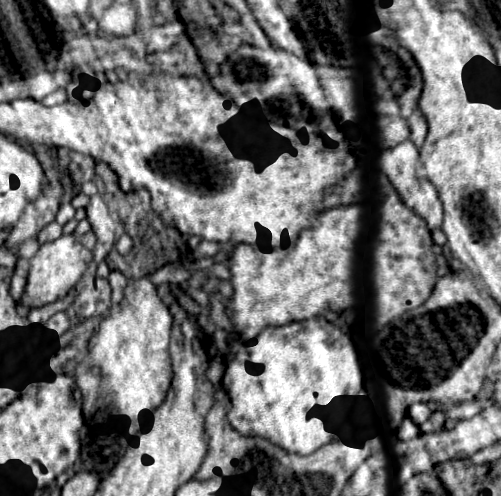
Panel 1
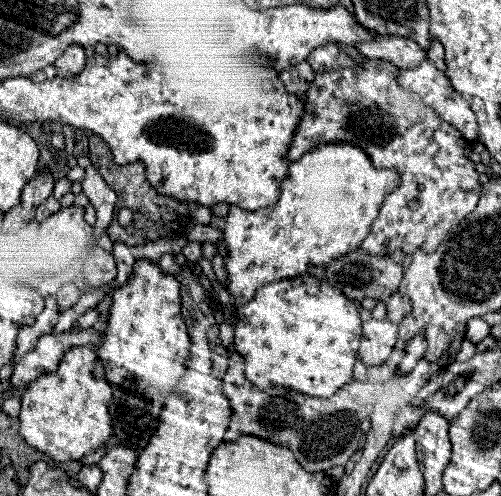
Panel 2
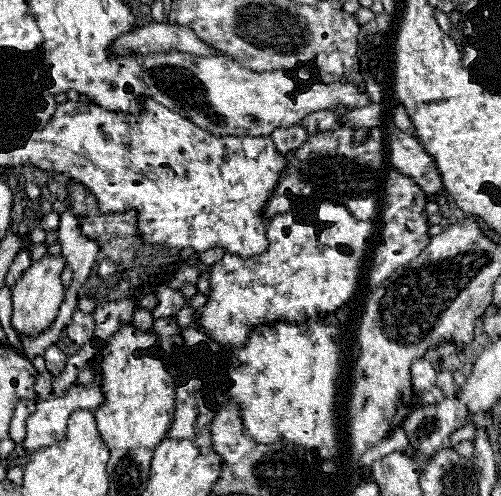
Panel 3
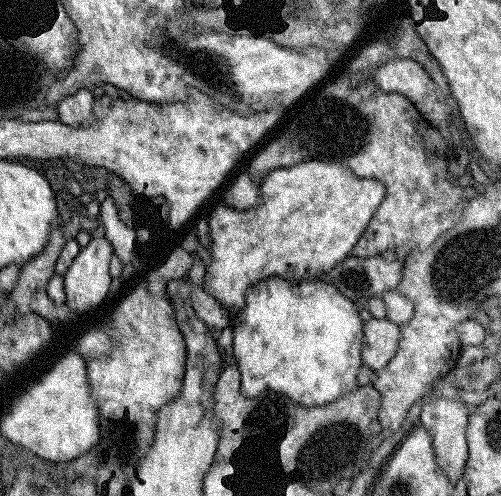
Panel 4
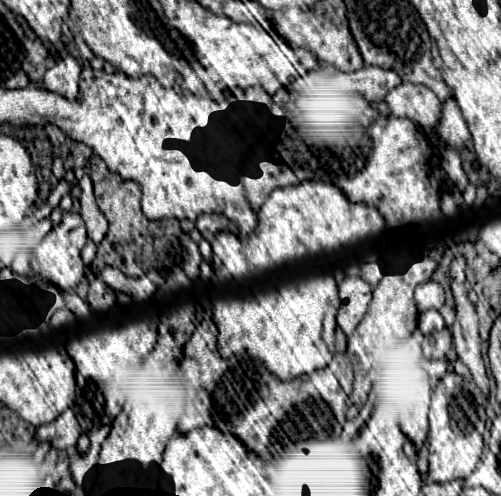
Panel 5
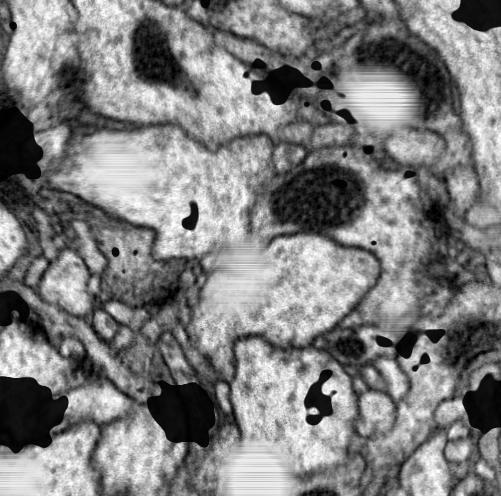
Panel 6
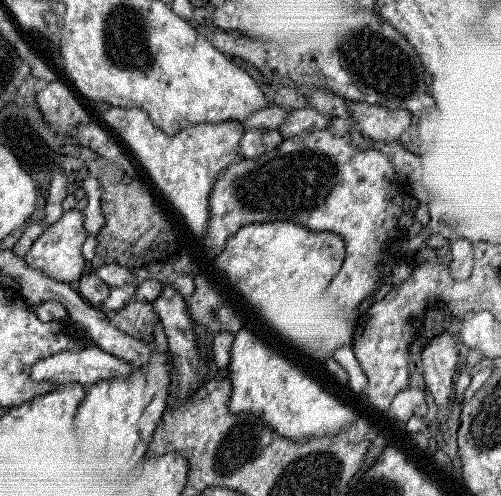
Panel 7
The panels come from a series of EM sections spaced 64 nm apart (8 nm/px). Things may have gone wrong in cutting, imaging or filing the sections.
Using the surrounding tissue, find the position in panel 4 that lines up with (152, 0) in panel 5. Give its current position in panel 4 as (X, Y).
(170, 24)

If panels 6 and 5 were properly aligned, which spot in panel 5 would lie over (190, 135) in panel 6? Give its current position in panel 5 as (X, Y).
(168, 87)

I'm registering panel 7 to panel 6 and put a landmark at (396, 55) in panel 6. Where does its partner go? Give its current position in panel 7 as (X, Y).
(370, 41)

